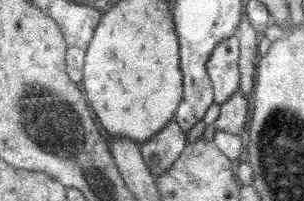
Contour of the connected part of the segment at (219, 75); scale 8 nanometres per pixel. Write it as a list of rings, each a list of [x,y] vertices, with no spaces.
[[[232,36],[218,42],[206,62],[206,73],[213,90],[214,104],[221,105],[239,86],[238,38]]]

